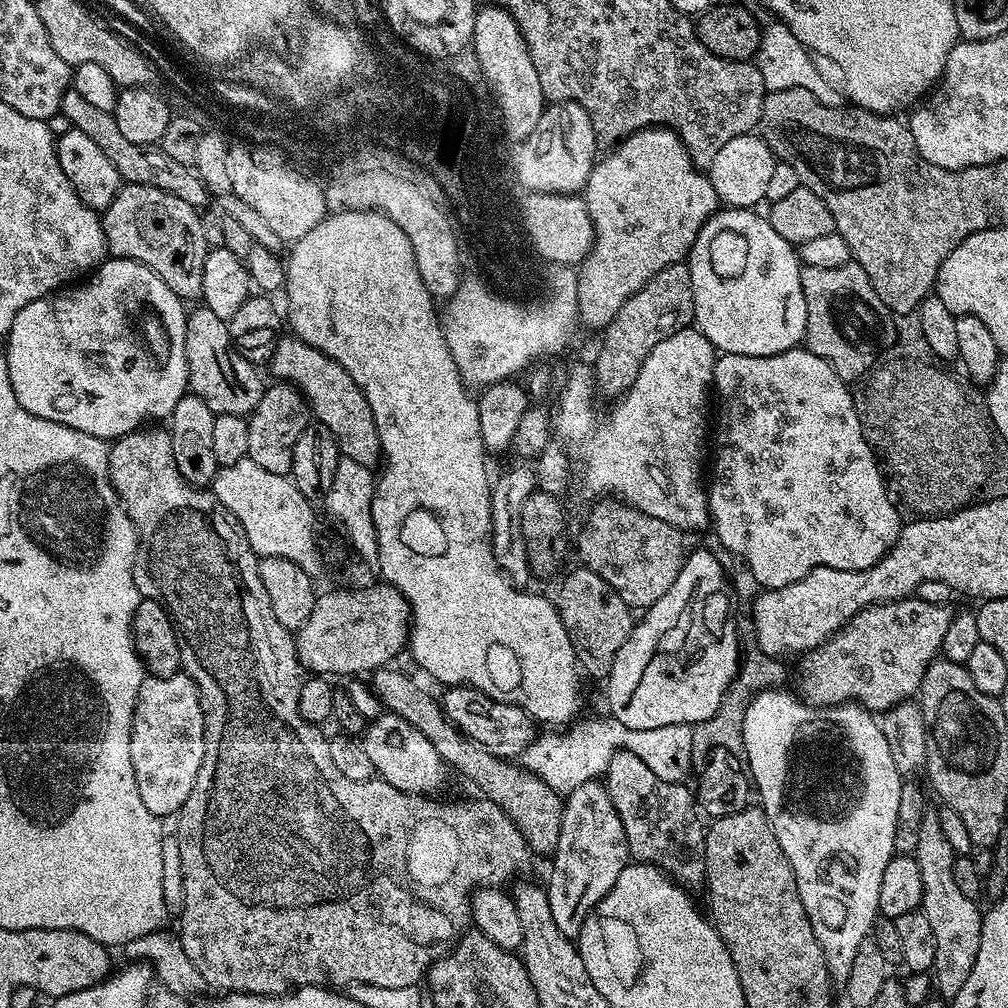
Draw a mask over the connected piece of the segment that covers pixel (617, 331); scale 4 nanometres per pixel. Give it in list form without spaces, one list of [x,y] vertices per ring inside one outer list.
[[[687,263],[671,264],[666,270],[658,270],[642,290],[638,290],[618,310],[608,327],[603,329],[604,341],[600,344],[600,353],[596,356],[594,384],[611,398],[619,397],[628,391],[628,387],[638,378],[642,362],[670,334],[689,327],[694,320],[694,298],[692,297],[692,279]]]

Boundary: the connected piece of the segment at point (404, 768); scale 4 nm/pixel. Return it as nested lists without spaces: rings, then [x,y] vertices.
[[[391,714],[377,715],[365,727],[362,743],[367,756],[370,757],[370,762],[374,762],[374,770],[379,779],[386,781],[390,786],[394,786],[398,790],[408,792],[412,796],[427,796],[439,793],[436,791],[443,786],[444,772],[446,773],[444,760],[438,754],[438,750],[434,750],[430,738],[426,738],[426,734],[422,734],[422,730],[414,730],[414,726],[410,726],[410,722]]]

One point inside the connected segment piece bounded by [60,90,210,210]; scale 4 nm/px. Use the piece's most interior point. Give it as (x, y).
(136, 164)

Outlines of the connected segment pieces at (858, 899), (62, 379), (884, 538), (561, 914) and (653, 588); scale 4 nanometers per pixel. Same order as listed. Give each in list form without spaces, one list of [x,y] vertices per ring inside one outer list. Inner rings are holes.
[[[769,690],[757,693],[748,701],[745,720],[742,726],[744,739],[743,755],[746,757],[746,768],[750,773],[751,783],[760,791],[759,807],[763,808],[770,826],[774,830],[774,838],[778,838],[778,846],[782,846],[782,854],[790,862],[794,870],[794,878],[798,886],[798,894],[802,898],[802,906],[806,906],[806,914],[810,918],[810,926],[814,926],[814,938],[818,938],[818,946],[822,946],[822,954],[826,958],[828,973],[833,985],[843,986],[846,978],[850,978],[850,966],[854,966],[854,954],[858,954],[858,946],[869,939],[878,919],[878,890],[882,890],[882,873],[896,852],[894,846],[894,830],[898,822],[898,798],[902,777],[894,757],[890,755],[890,745],[886,743],[886,734],[882,734],[879,719],[861,704],[829,704],[817,706],[805,704],[799,695],[791,691]]]
[[[108,258],[83,282],[65,287],[53,295],[38,298],[34,302],[30,302],[30,306],[22,306],[22,310],[18,310],[18,318],[14,318],[14,326],[10,326],[10,330],[6,333],[8,380],[12,383],[12,389],[18,402],[30,414],[34,414],[38,418],[46,418],[50,422],[58,422],[62,426],[70,426],[74,430],[82,430],[82,434],[90,434],[94,438],[115,442],[121,436],[128,436],[149,422],[163,421],[160,420],[163,416],[164,419],[171,417],[174,406],[178,406],[181,397],[189,391],[188,363],[186,362],[187,321],[188,312],[185,301],[176,296],[174,290],[170,290],[170,286],[166,286],[166,282],[162,282],[162,278],[158,278],[158,274],[154,274],[154,270],[133,260]]]
[[[804,346],[773,356],[747,356],[725,352],[714,366],[712,388],[715,399],[716,396],[720,399],[720,425],[716,428],[716,461],[712,468],[710,464],[710,483],[706,488],[710,528],[711,531],[716,531],[717,538],[728,547],[725,549],[731,555],[744,559],[761,589],[781,588],[790,582],[806,578],[815,568],[866,570],[891,550],[900,536],[902,519],[896,513],[897,505],[885,485],[884,473],[880,470],[877,458],[862,434],[849,385],[832,369],[831,364],[818,358],[818,354],[809,352]]]
[[[588,780],[569,793],[562,810],[562,830],[552,860],[552,873],[546,887],[550,910],[558,930],[569,938],[579,937],[586,918],[606,898],[610,886],[618,882],[618,874],[630,862],[626,830],[614,802],[610,802],[607,783]]]
[[[604,498],[593,504],[596,505],[576,540],[579,563],[594,570],[598,578],[610,582],[610,586],[618,590],[618,598],[622,598],[629,608],[646,610],[654,606],[654,602],[670,590],[674,578],[678,578],[682,570],[686,555],[685,533],[670,526],[670,522],[662,522],[662,518],[650,518],[650,514],[619,498]]]

